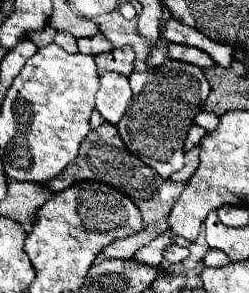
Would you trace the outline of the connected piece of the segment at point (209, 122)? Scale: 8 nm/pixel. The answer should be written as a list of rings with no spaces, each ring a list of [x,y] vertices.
[[[204,110],[204,112],[200,112],[200,114],[196,116],[196,124],[202,126],[202,128],[206,128],[208,132],[212,132],[212,130],[216,130],[216,126],[218,126],[218,116]]]

